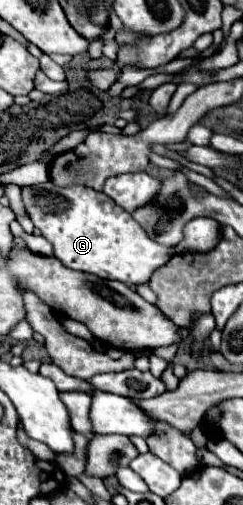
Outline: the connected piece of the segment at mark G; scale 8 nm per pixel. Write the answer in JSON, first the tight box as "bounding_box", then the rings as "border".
{"bounding_box":[22,181,176,285],"border":[[[46,181],[34,187],[24,187],[22,199],[32,223],[52,243],[54,257],[70,269],[126,285],[146,285],[154,271],[164,267],[176,255],[174,247],[150,239],[128,211],[118,207],[108,195],[90,187],[58,187],[52,181]]]}

